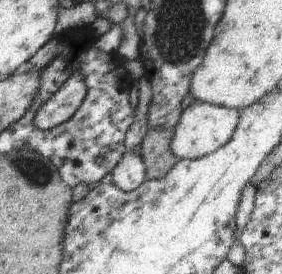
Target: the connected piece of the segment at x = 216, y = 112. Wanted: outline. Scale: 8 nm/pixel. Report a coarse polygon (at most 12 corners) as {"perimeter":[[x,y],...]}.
{"perimeter":[[196,101],[182,110],[170,145],[193,160],[229,143],[236,109]]}

